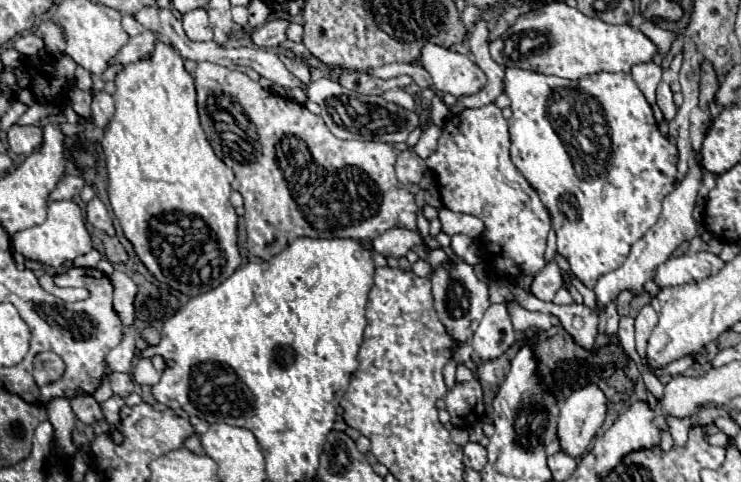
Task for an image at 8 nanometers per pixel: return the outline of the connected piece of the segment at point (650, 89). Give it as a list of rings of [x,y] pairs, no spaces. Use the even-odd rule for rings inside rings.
[[[651,60],[647,64],[635,64],[631,68],[635,84],[639,84],[639,90],[645,94],[649,104],[655,104],[655,88],[661,82],[661,64],[657,60]]]

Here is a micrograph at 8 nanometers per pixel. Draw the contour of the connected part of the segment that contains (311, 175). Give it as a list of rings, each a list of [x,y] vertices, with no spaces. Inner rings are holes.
[[[201,62],[197,70],[193,72],[195,86],[197,86],[197,106],[199,106],[199,116],[201,116],[201,126],[207,134],[207,140],[211,142],[215,154],[233,170],[235,180],[231,182],[231,188],[237,190],[243,196],[243,206],[245,206],[245,228],[247,228],[247,250],[261,258],[269,260],[277,256],[289,242],[293,242],[299,236],[309,236],[309,238],[353,238],[353,240],[373,240],[375,236],[381,236],[389,228],[407,228],[407,230],[417,230],[417,206],[415,200],[409,192],[407,186],[399,184],[395,176],[395,150],[389,144],[383,142],[367,142],[367,140],[339,140],[331,134],[331,130],[325,126],[323,118],[317,114],[311,114],[303,104],[293,102],[285,96],[275,96],[269,90],[261,88],[259,82],[253,82],[245,72],[241,70],[229,70],[225,66],[213,64],[213,62]]]

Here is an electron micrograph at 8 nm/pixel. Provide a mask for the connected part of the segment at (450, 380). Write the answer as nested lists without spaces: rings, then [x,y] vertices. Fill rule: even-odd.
[[[449,360],[443,368],[443,380],[445,380],[445,386],[447,390],[451,390],[455,386],[455,368],[457,368],[457,362],[455,360]]]

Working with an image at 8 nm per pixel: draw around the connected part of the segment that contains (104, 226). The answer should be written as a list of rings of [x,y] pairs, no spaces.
[[[95,196],[89,204],[87,204],[87,220],[89,224],[93,224],[97,230],[115,236],[115,228],[113,228],[113,220],[105,208],[105,204]]]

